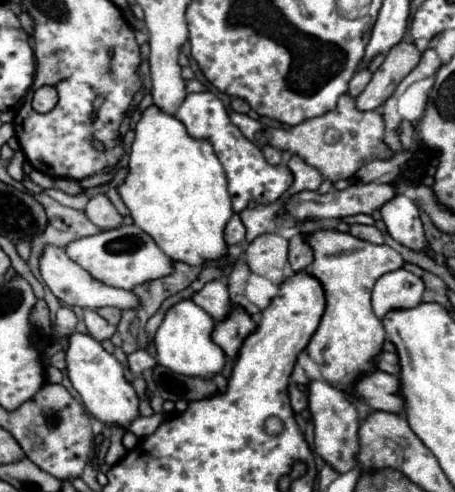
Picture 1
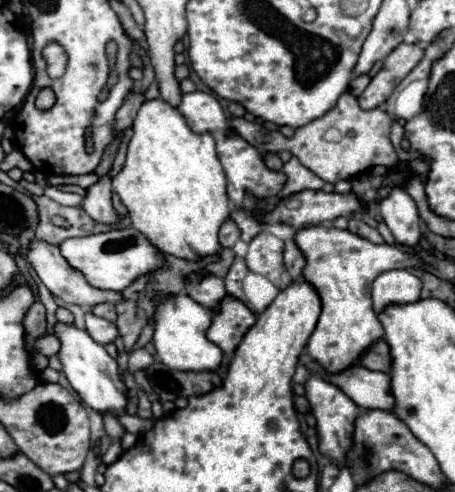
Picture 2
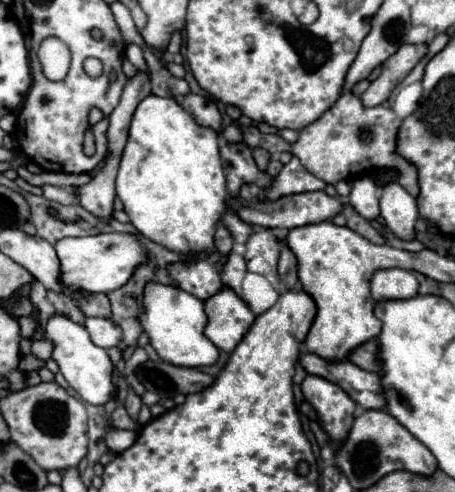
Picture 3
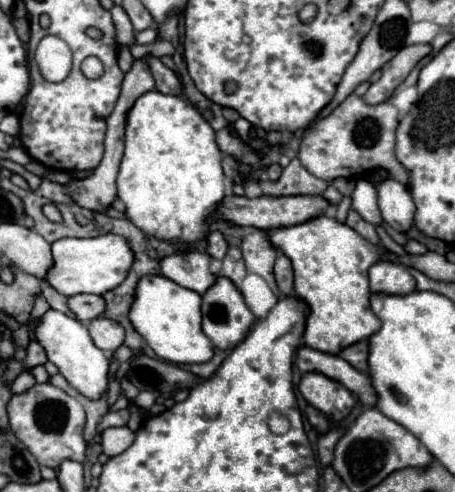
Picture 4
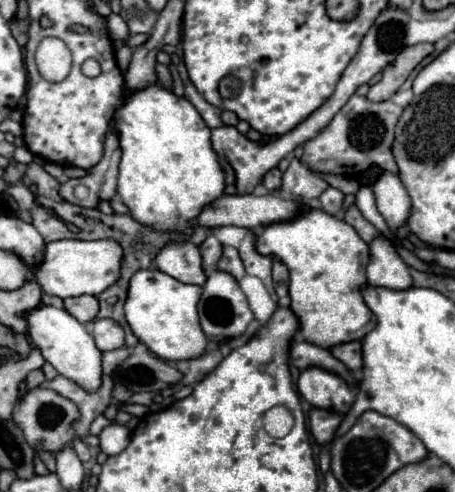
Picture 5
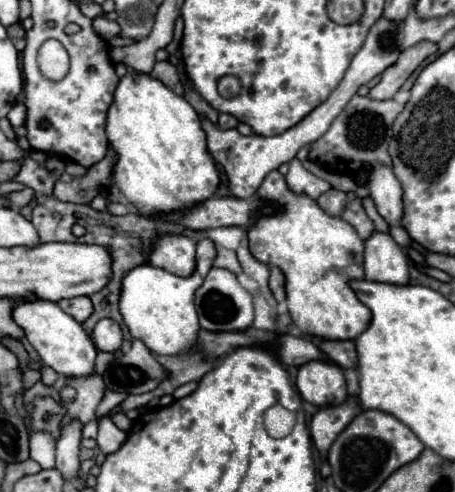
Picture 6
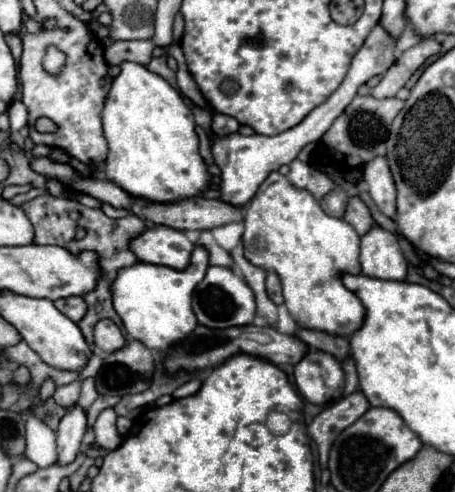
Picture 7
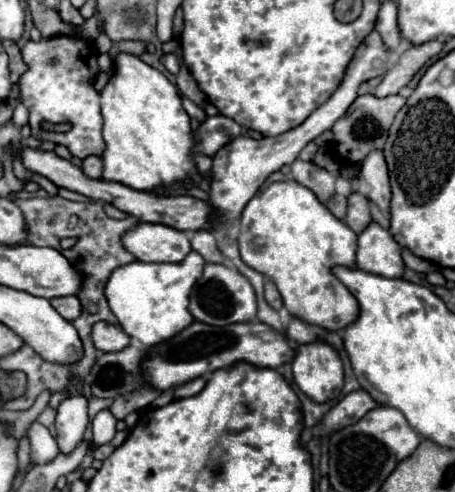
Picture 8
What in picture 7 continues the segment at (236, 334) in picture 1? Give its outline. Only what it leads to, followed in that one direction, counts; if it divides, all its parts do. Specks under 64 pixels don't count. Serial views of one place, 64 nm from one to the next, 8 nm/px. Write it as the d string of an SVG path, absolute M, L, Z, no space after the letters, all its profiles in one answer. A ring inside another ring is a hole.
M222 266L208 268L204 280L194 290L192 306L198 316L198 322L208 328L244 326L244 324L250 324L256 316L256 302L254 302L254 292L250 290L250 286L234 270L222 268Z

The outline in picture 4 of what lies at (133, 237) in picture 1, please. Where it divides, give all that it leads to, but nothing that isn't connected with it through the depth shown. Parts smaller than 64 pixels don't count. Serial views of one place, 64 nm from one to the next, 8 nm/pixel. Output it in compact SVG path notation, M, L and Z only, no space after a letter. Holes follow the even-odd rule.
M96 236L96 238L60 238L52 244L54 266L50 268L46 282L64 296L74 294L104 294L124 282L128 276L128 264L132 264L132 248L122 236Z

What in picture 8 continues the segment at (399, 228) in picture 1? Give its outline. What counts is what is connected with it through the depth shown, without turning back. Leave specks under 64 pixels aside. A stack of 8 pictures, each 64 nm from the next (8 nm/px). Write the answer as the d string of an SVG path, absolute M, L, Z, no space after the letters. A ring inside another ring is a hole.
M374 150L366 156L366 160L362 162L362 168L360 168L360 178L370 186L368 198L372 202L376 202L382 212L388 212L392 190L390 190L390 178L388 178L384 154L380 150Z

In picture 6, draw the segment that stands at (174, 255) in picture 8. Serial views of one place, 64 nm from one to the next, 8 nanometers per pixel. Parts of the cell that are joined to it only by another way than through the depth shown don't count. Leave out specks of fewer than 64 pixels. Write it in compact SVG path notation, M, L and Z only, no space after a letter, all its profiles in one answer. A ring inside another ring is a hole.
M162 236L160 248L148 254L152 266L164 268L176 276L192 276L196 270L196 242L186 236Z

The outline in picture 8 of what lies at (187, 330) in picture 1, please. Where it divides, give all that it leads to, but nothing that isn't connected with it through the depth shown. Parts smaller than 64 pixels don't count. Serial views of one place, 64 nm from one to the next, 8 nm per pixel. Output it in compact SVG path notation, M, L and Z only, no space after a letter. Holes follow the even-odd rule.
M192 250L180 264L146 264L136 260L116 268L106 284L106 298L124 332L152 348L188 328L194 322L194 316L188 312L188 296L204 264L206 260Z

